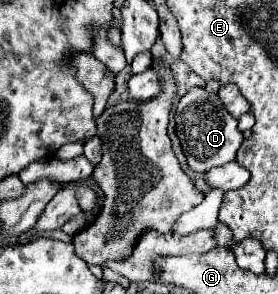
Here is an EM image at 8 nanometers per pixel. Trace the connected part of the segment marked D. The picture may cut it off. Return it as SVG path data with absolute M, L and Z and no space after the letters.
M192 87L176 105L176 135L182 143L182 151L188 159L188 167L198 173L206 173L212 167L226 165L236 159L244 137L226 107L222 107L218 93L208 93L204 87Z

